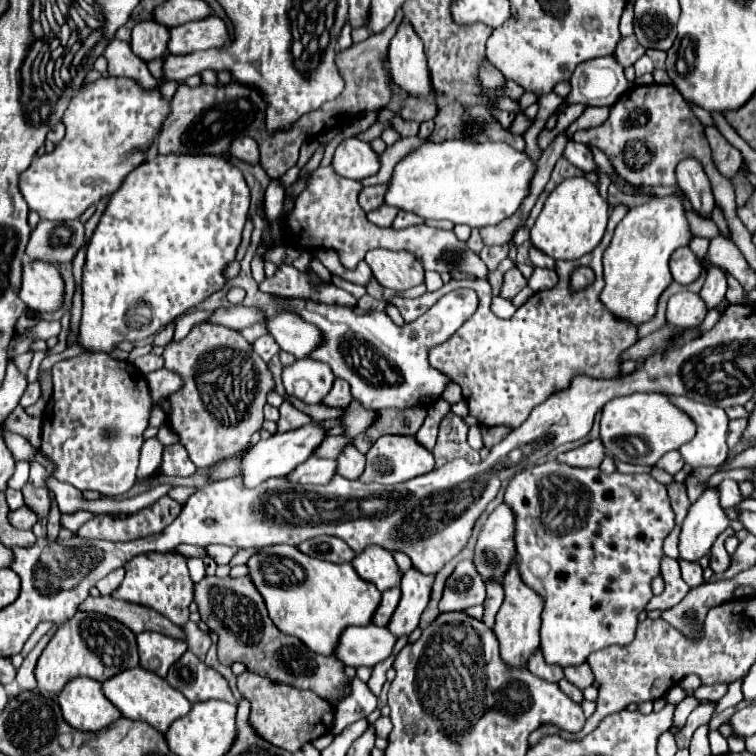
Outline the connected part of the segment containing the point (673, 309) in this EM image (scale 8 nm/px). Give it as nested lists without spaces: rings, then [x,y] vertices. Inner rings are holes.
[[[684,290],[670,298],[666,318],[668,318],[668,322],[674,322],[676,326],[694,328],[694,326],[702,324],[706,314],[708,314],[708,308],[706,308],[704,300],[698,294]]]

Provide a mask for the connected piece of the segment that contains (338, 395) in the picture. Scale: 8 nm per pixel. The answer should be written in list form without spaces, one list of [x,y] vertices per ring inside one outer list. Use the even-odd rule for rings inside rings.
[[[336,378],[330,394],[324,398],[324,404],[332,406],[332,408],[348,408],[350,402],[352,402],[350,384],[346,380],[342,380],[342,378]]]

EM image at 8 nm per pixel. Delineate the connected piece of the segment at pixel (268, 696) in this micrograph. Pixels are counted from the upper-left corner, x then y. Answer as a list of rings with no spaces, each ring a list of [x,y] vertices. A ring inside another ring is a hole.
[[[242,672],[236,682],[242,698],[250,702],[250,726],[258,736],[266,738],[270,744],[284,748],[288,752],[300,750],[306,742],[330,732],[334,720],[334,708],[324,698],[310,690],[298,690],[288,684],[272,682],[254,672]]]

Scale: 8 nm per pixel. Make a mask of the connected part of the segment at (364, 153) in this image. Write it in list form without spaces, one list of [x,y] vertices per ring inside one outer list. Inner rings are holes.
[[[346,138],[338,144],[332,164],[340,176],[352,180],[374,176],[380,170],[378,154],[370,148],[368,142],[356,138]]]

